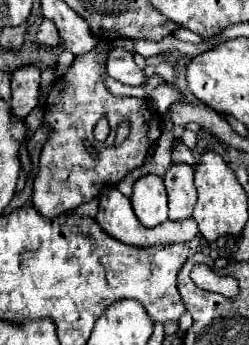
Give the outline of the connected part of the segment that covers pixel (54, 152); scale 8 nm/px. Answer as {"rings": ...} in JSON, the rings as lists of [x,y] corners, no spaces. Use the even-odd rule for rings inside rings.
{"rings":[[[95,47],[75,57],[68,72],[54,82],[52,88],[56,90],[50,92],[46,100],[44,124],[48,124],[50,132],[40,152],[40,174],[34,180],[32,192],[32,206],[44,218],[56,218],[84,202],[90,202],[106,180],[116,184],[128,172],[144,166],[150,142],[154,146],[162,134],[162,116],[152,112],[144,98],[114,96],[106,90],[100,72],[106,70],[104,64],[108,50],[100,52]],[[90,82],[94,82],[94,86],[90,86]],[[102,116],[106,116],[110,122],[110,134],[104,144],[98,144],[94,142],[92,130]],[[124,118],[130,120],[132,130],[124,142],[116,142],[116,128]]]}

